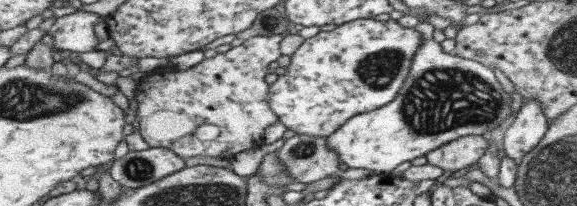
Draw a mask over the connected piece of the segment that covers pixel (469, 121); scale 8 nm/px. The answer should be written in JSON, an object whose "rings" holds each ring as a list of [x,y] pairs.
{"rings":[[[426,20],[420,21],[413,28],[419,31],[421,40],[410,59],[407,76],[396,97],[385,106],[351,117],[325,137],[327,148],[337,153],[343,168],[370,169],[376,174],[388,174],[399,163],[416,159],[453,139],[465,135],[481,136],[496,125],[510,124],[511,98],[502,89],[490,68],[478,60],[462,59],[452,53],[442,52],[440,44],[432,40],[434,28]]]}

